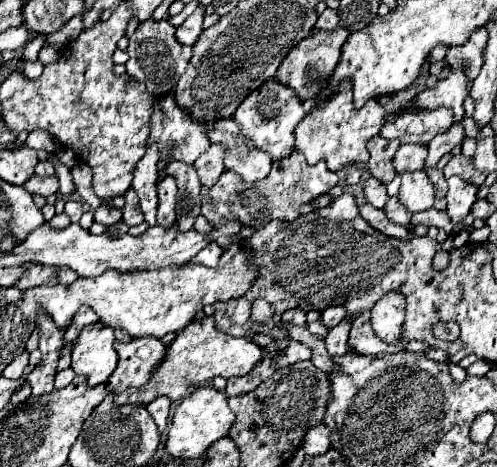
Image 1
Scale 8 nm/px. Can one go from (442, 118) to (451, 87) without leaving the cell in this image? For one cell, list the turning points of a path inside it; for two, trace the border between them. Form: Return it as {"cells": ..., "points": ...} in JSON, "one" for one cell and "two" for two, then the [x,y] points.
{"cells":"two","points":[[402,109],[411,108],[418,110],[437,110],[441,107],[449,108],[453,112],[455,123]]}

